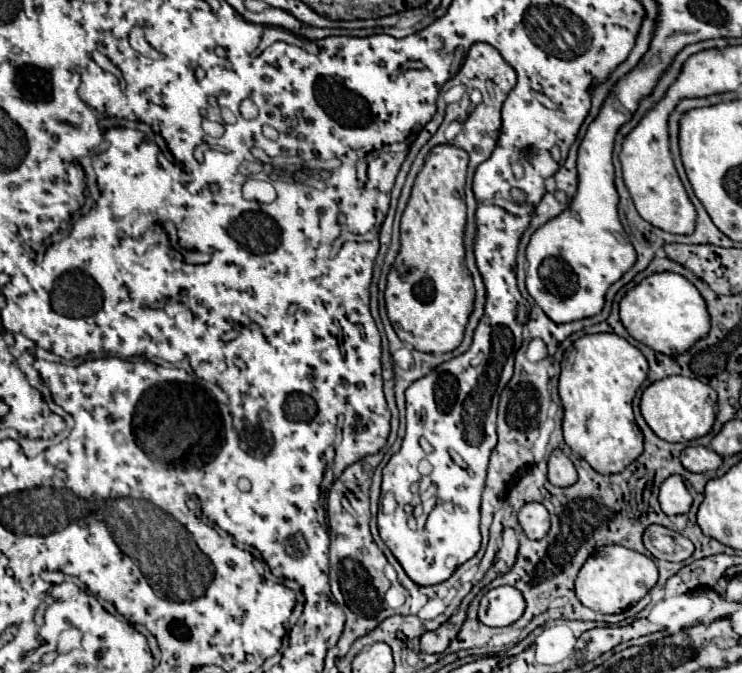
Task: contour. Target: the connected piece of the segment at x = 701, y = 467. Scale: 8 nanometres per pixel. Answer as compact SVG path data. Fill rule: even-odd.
M688 446L686 450L682 450L680 460L690 472L714 472L722 464L722 458L706 446Z

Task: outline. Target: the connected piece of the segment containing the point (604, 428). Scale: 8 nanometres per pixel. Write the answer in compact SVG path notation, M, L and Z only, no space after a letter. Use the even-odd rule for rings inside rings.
M608 332L586 334L578 338L570 350L564 352L560 380L558 380L558 392L564 406L564 418L562 418L564 440L574 454L582 456L600 474L622 472L644 450L642 432L634 422L632 398L636 390L642 386L642 382L646 380L646 376L648 376L648 362L644 354L636 346L632 346L628 340L620 338L618 334L608 334Z

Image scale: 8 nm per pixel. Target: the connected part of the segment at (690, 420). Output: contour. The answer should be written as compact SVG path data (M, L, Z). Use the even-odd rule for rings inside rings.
M668 376L664 380L650 384L642 392L640 410L646 424L658 438L670 442L690 442L710 432L714 424L714 404L716 404L716 392L708 384L696 378Z

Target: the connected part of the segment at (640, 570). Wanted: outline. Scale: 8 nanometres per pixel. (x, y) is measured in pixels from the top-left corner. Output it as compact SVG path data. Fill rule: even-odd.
M608 544L588 556L584 566L580 568L576 578L576 596L584 606L594 612L618 614L624 612L628 606L634 606L642 596L646 596L648 590L656 584L656 580L658 568L652 558L620 544Z

